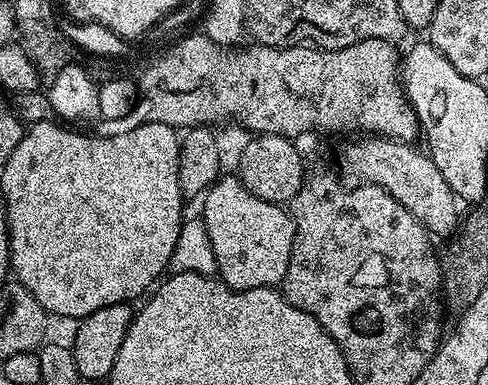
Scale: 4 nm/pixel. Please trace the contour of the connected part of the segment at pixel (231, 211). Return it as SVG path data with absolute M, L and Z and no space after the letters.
M219 176L218 180L205 190L201 198L200 216L206 224L208 239L216 255L217 276L230 289L269 289L281 286L288 271L288 259L292 255L294 242L294 219L283 206L273 205L248 191L237 176Z

